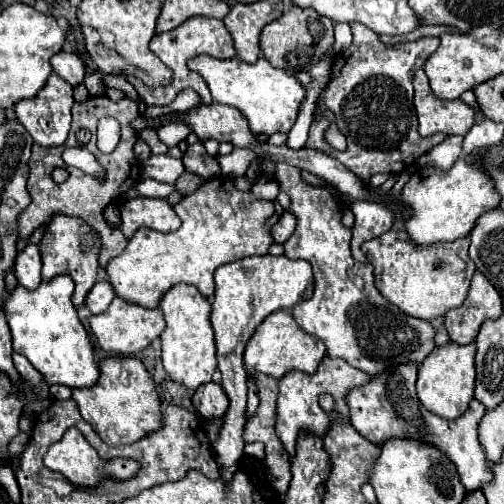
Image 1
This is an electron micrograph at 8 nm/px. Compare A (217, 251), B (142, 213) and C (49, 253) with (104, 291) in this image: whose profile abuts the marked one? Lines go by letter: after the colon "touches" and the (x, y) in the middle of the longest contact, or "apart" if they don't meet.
A: touches (110, 285)
B: apart
C: touches (90, 290)

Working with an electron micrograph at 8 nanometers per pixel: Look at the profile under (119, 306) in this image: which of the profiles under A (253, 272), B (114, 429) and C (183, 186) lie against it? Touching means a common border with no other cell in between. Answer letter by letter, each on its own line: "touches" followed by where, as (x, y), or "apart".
A: apart
B: touches (120, 354)
C: apart

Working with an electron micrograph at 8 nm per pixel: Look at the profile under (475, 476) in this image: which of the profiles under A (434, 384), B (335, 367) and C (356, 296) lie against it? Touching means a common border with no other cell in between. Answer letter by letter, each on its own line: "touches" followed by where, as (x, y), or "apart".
A: touches (432, 411)
B: touches (346, 394)
C: touches (396, 366)

